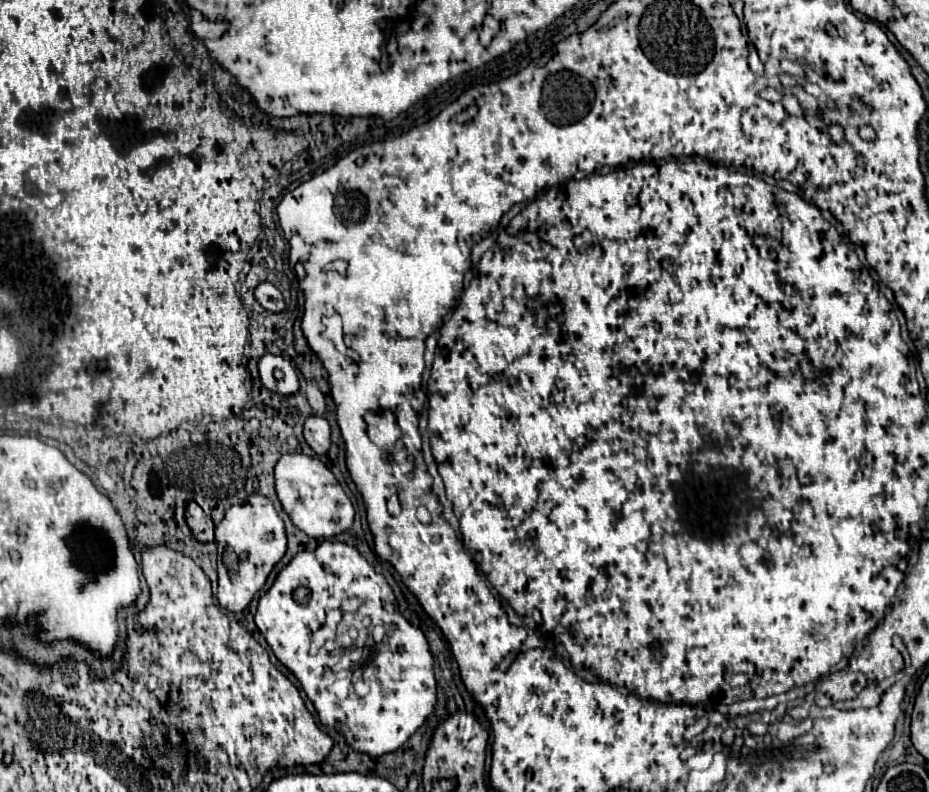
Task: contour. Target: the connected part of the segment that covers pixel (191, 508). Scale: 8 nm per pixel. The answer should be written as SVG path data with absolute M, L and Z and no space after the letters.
M189 502L185 510L185 520L199 542L213 542L213 520L201 510L197 502Z

